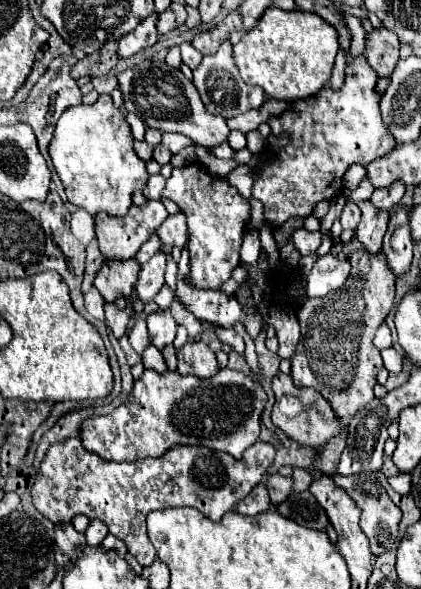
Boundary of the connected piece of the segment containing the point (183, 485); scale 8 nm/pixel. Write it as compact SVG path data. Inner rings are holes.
M68 438L64 442L52 444L40 464L40 470L36 472L36 482L32 486L32 498L38 512L42 512L48 520L54 524L58 522L70 522L76 514L86 514L88 518L100 518L110 534L118 536L126 546L128 552L138 560L140 566L150 566L156 560L156 552L152 542L146 534L146 514L160 508L196 508L212 522L218 522L222 514L232 510L244 496L250 494L250 490L262 482L268 466L274 460L274 446L268 446L266 442L256 442L250 448L244 450L244 456L240 460L234 460L230 454L204 450L204 448L190 448L190 446L176 446L168 450L168 454L160 458L144 458L136 462L100 462L96 454L88 454L84 446L80 446L80 438Z

